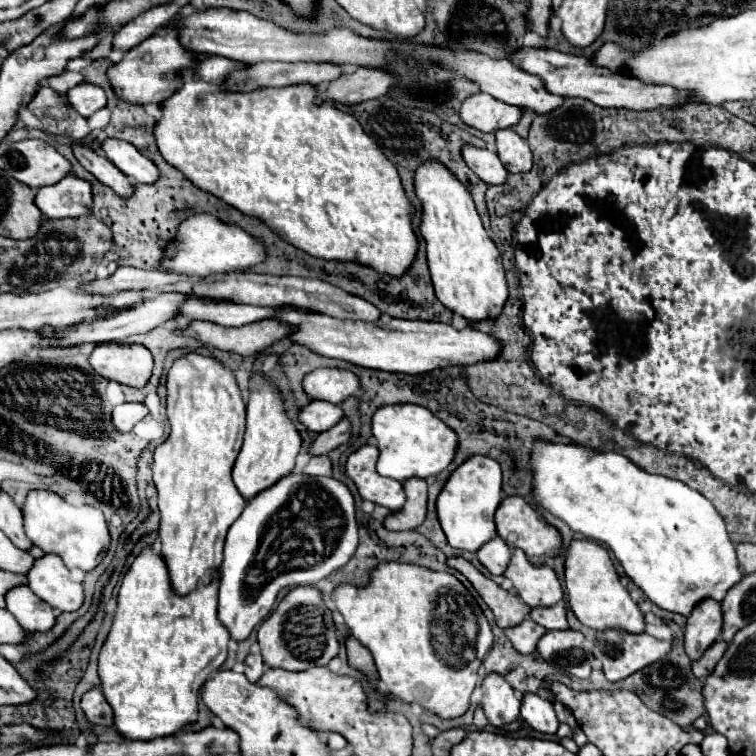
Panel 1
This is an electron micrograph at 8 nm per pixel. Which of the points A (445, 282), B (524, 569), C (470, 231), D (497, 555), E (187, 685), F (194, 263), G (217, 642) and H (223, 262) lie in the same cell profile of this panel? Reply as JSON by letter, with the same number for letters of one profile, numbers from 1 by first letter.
{"A":1,"B":2,"C":1,"D":3,"E":4,"F":5,"G":4,"H":5}

